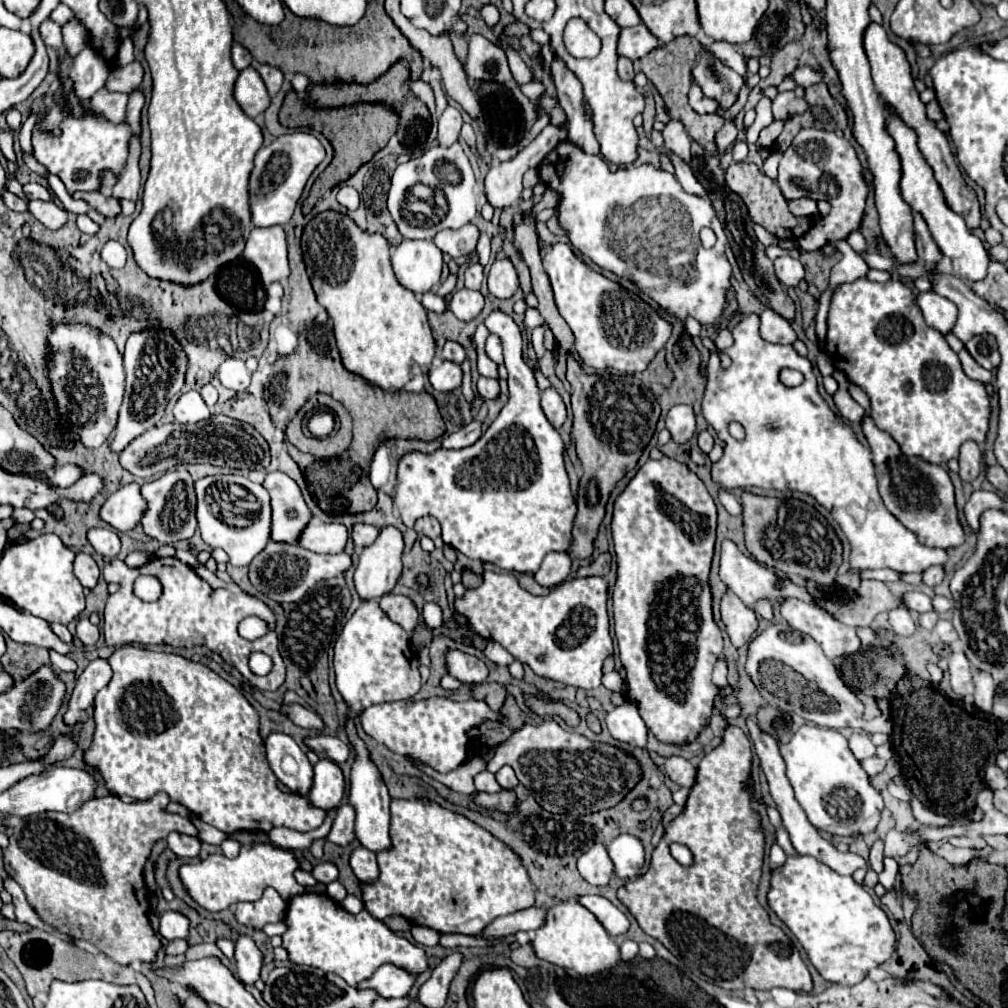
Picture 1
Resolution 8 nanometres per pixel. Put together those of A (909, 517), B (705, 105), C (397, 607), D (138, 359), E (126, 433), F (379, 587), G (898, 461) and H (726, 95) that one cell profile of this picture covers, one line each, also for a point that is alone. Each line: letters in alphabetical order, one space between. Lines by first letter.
A G
B
C
D E
F
H

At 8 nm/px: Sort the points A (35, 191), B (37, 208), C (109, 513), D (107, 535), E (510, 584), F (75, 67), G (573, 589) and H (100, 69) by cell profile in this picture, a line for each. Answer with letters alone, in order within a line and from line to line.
A
B
C
D
E G
F H

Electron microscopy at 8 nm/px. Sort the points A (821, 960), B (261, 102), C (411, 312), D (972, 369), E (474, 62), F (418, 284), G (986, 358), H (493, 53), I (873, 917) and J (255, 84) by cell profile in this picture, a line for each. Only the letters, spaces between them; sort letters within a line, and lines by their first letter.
A I
B J
C
D
E H
F
G

